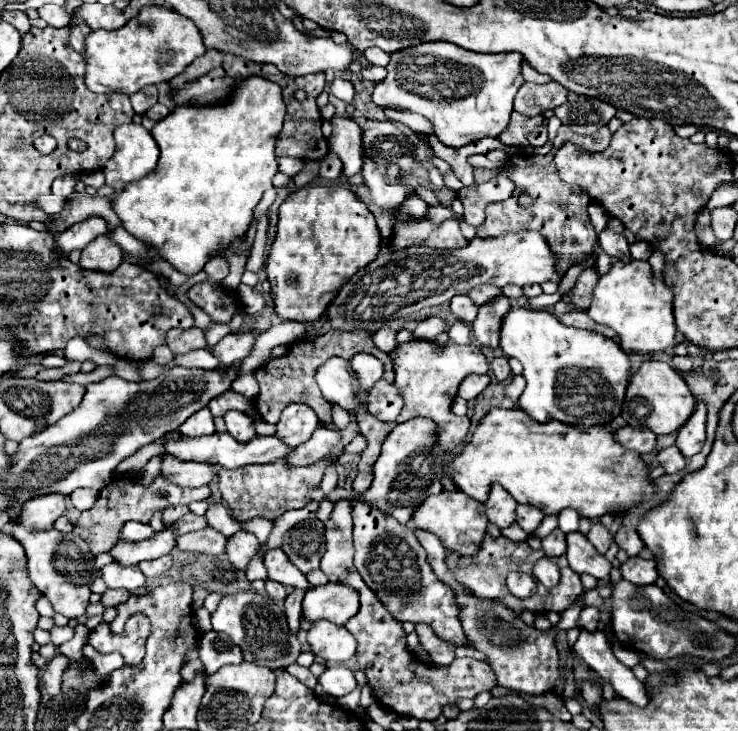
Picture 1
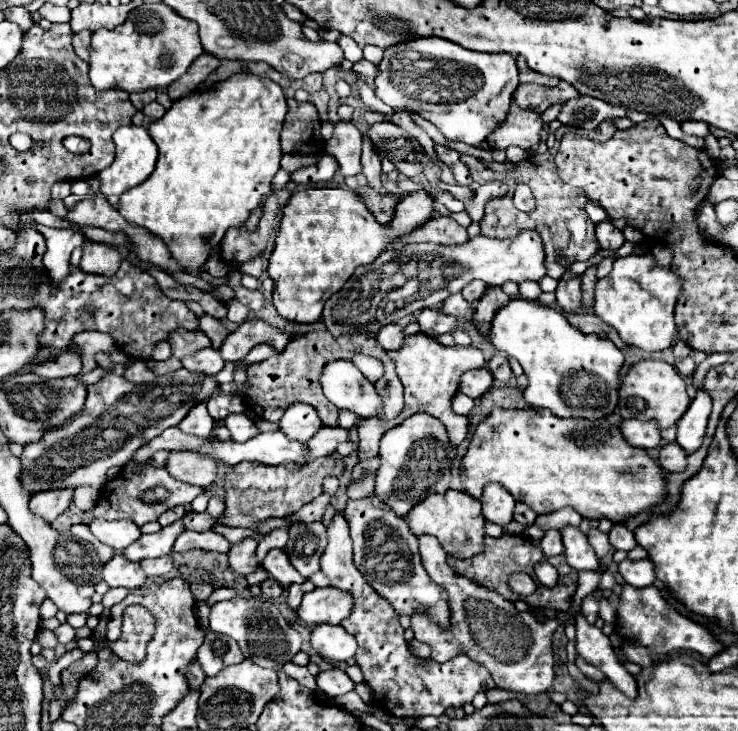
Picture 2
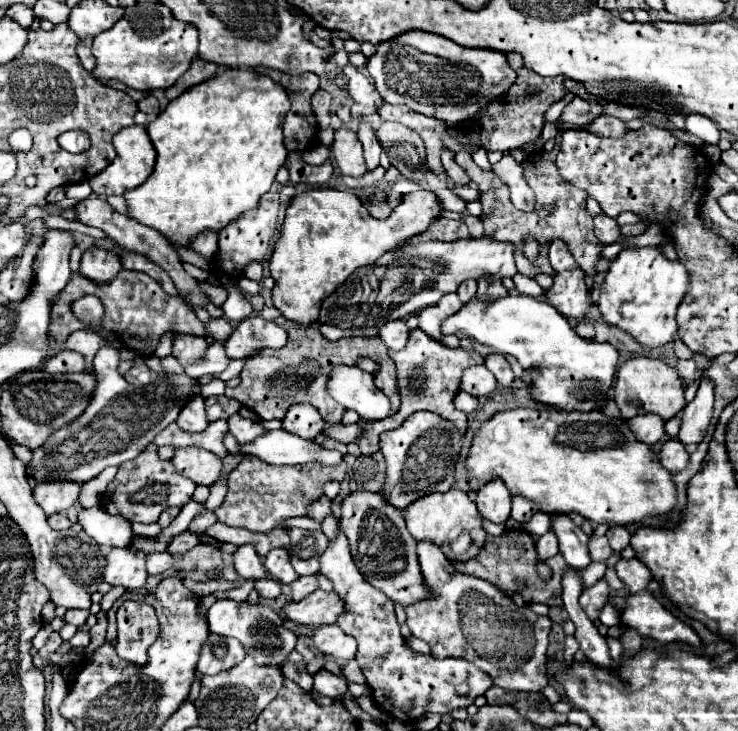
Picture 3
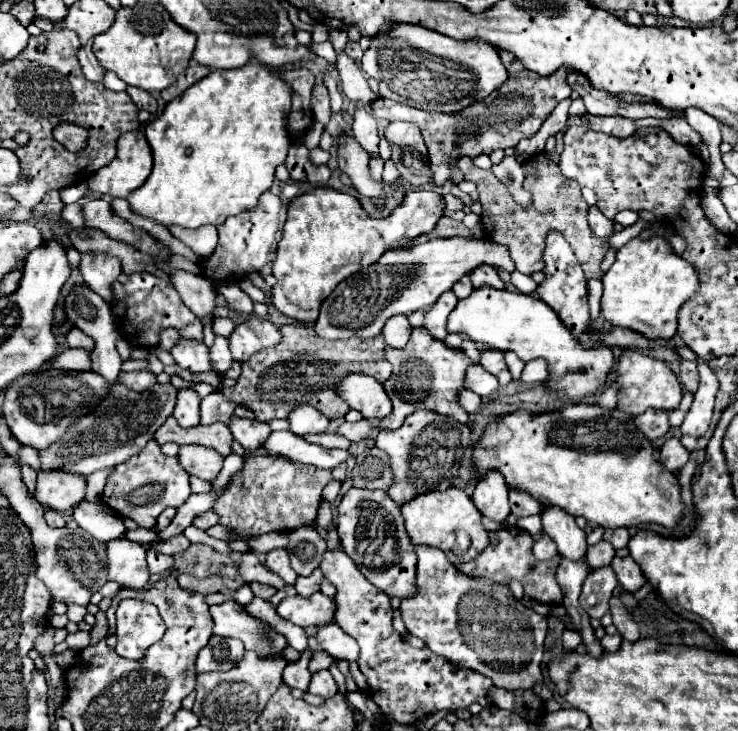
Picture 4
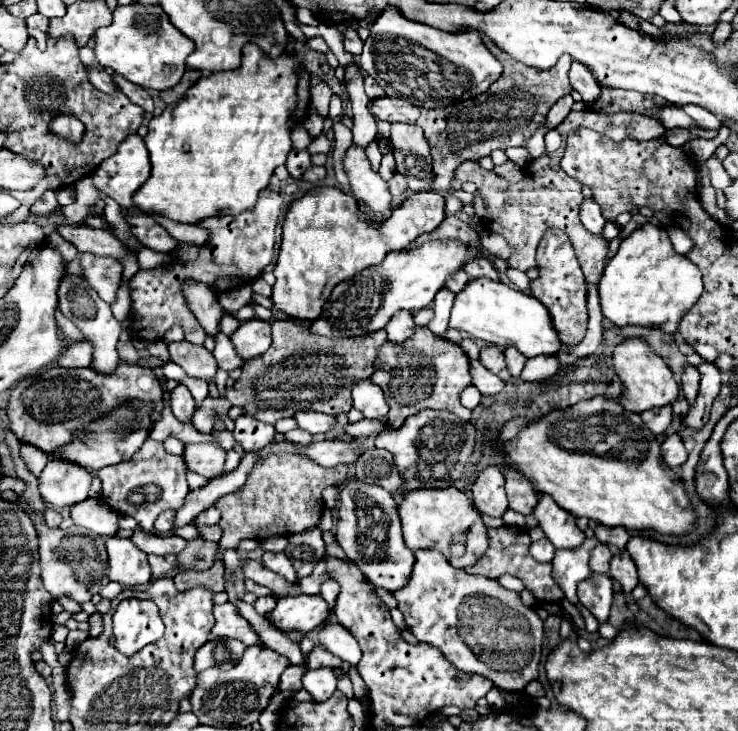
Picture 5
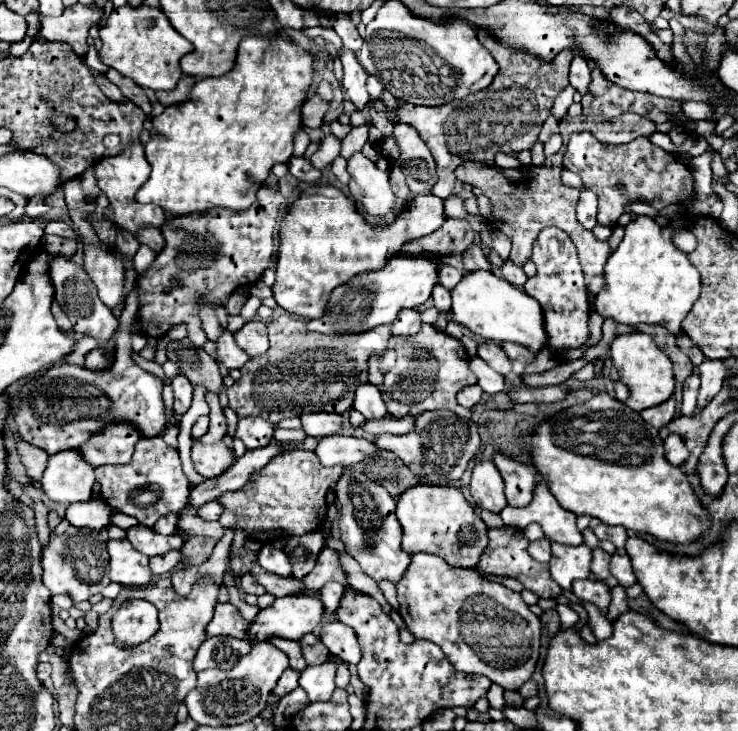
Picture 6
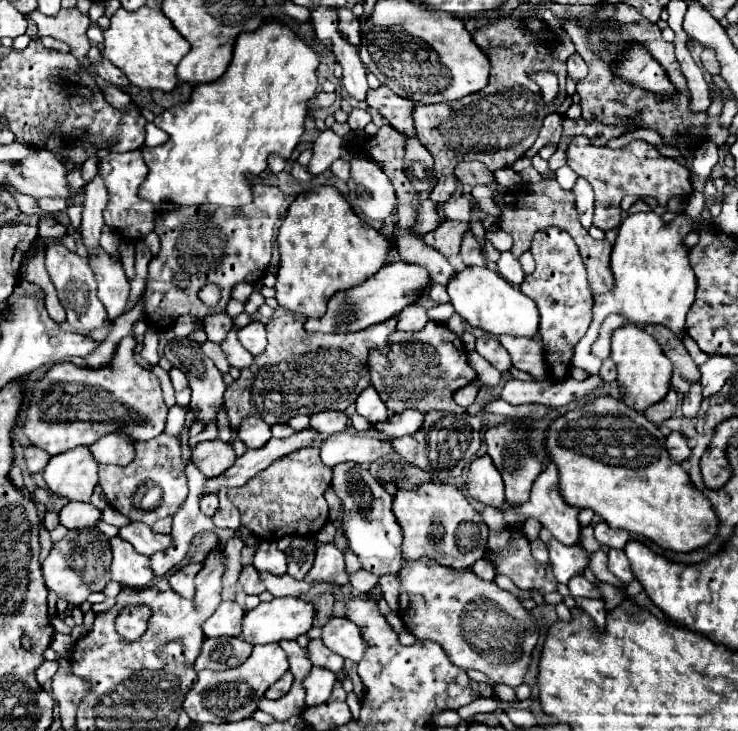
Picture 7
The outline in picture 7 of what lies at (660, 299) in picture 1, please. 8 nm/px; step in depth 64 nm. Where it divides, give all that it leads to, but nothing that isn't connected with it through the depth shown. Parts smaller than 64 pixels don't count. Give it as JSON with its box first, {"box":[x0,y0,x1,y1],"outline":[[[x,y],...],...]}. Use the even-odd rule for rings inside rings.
{"box":[572,212,696,374],"outline":[[[654,212],[630,214],[620,224],[618,240],[612,248],[610,270],[614,276],[614,290],[594,296],[594,320],[574,348],[572,366],[584,368],[590,374],[598,374],[600,360],[588,358],[588,350],[596,340],[598,328],[608,314],[622,314],[632,324],[664,324],[676,334],[682,334],[686,314],[694,304],[696,296],[696,274],[688,262],[688,250],[682,244],[682,238],[692,230],[690,216],[682,214],[672,222],[664,224],[662,218]]]}

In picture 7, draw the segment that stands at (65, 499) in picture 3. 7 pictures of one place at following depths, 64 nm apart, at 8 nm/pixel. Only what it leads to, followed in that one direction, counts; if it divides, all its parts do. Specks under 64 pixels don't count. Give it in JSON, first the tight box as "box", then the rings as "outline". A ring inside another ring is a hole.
{"box":[42,446,98,502],"outline":[[[78,446],[52,456],[42,478],[50,494],[88,502],[98,484],[98,462],[86,446]]]}

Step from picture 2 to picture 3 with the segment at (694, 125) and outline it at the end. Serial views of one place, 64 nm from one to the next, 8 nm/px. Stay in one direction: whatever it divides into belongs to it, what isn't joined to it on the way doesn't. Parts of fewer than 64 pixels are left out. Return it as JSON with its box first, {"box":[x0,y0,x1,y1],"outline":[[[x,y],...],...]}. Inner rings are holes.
{"box":[686,114,720,144],"outline":[[[688,114],[686,116],[686,132],[702,138],[704,142],[710,142],[710,144],[718,144],[720,140],[720,132],[716,128],[716,124],[706,118],[706,116],[700,116],[700,114]]]}

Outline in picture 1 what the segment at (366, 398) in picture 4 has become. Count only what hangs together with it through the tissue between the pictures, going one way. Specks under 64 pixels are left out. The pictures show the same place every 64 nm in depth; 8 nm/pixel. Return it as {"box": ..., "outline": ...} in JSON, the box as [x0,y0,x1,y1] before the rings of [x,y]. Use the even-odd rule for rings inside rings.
{"box":[318,358,366,410],"outline":[[[330,358],[318,368],[318,386],[322,390],[322,396],[328,402],[340,404],[344,410],[356,410],[358,404],[366,404],[366,392],[360,392],[360,384],[356,374],[350,368],[350,362],[344,358]]]}

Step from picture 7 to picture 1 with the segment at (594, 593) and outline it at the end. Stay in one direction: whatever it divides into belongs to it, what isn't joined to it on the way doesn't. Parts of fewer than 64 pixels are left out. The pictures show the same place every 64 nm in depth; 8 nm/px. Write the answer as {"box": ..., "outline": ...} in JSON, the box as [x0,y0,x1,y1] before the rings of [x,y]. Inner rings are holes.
{"box":[578,608,600,632],"outline":[[[584,608],[580,612],[580,618],[578,618],[578,628],[588,630],[588,632],[596,632],[598,630],[598,618],[600,618],[598,608]]]}

